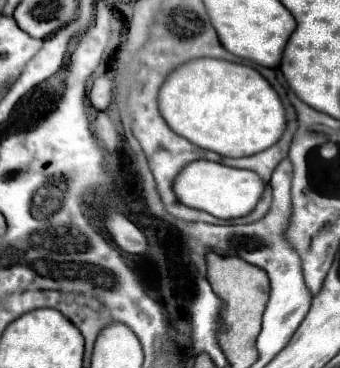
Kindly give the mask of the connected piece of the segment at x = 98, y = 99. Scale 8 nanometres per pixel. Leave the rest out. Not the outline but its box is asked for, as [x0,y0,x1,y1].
[90,75,112,111]

